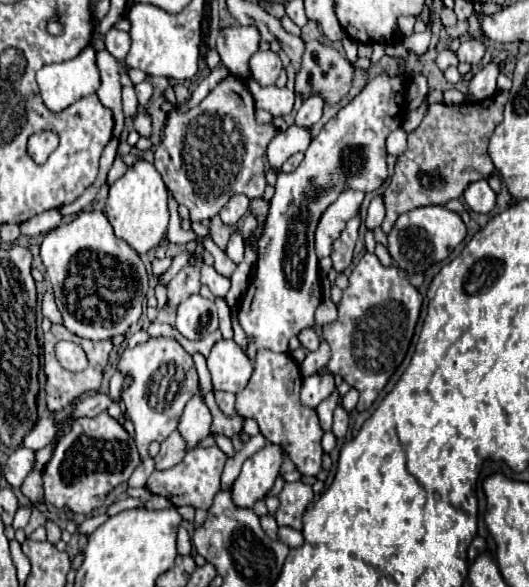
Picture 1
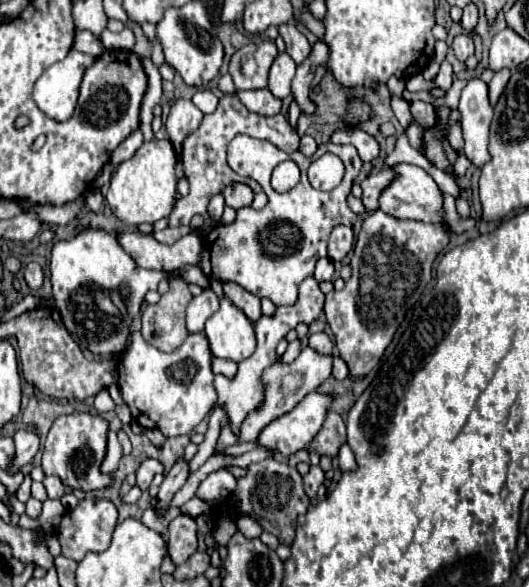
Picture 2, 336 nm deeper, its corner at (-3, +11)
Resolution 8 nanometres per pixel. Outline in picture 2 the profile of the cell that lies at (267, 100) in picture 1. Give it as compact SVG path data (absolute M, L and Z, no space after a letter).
M279 54L269 72L269 90L275 98L287 98L291 94L291 80L295 78L295 62L289 54Z

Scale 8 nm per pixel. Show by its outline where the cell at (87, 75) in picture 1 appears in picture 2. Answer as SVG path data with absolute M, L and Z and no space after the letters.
M71 50L63 60L51 64L35 82L33 100L37 106L53 120L71 118L77 106L81 78L93 62L95 56Z

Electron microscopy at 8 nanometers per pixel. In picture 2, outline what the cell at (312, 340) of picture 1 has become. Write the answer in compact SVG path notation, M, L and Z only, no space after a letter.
M317 332L317 334L309 334L309 346L315 348L321 354L331 354L333 352L333 342L329 340L329 336L325 332Z

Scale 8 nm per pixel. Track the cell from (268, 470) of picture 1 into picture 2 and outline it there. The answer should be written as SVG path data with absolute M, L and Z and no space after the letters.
M321 392L307 394L291 412L273 420L259 434L259 444L273 454L291 456L299 450L305 450L315 434L321 430L331 396Z

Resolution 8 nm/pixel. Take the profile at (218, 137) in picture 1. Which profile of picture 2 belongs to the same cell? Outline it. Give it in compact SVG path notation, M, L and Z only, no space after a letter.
M225 94L221 100L219 100L219 106L213 114L205 114L203 116L203 122L201 126L185 138L183 142L183 168L185 168L185 178L189 180L189 196L185 200L179 200L175 210L171 212L169 216L169 226L181 226L181 224L189 224L189 220L195 216L195 214L201 214L205 216L207 214L207 204L209 200L219 194L227 184L233 184L233 182L241 182L241 184L247 184L255 194L261 192L261 186L251 180L251 178L243 178L239 176L237 172L233 172L227 164L227 146L229 142L239 134L247 134L247 136L253 136L253 138L259 138L259 140L267 140L271 144L275 144L279 150L291 154L299 148L299 136L297 132L289 126L289 122L285 120L283 114L275 114L275 116L261 116L261 114L255 114L251 110L247 110L241 100L235 96L235 94Z

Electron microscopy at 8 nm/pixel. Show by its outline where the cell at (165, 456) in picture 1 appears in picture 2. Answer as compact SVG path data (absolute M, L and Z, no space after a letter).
M147 458L137 470L137 486L141 490L147 490L151 480L153 480L153 476L159 474L159 472L163 472L163 464L159 460L155 460L155 458Z

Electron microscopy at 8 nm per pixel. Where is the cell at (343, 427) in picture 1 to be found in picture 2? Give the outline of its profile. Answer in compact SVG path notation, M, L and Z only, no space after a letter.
M333 410L327 412L327 418L323 422L323 428L319 430L319 434L315 436L315 440L311 442L311 448L323 456L337 456L339 452L339 446L347 440L347 434L345 434L345 422L341 420L341 416Z

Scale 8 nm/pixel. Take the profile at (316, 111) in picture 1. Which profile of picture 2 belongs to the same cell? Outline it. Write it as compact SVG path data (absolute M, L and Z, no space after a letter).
M281 24L279 26L279 34L283 36L285 44L287 44L287 54L295 60L295 64L303 64L303 60L307 60L307 56L311 54L311 44L307 42L307 38L295 28L295 24Z

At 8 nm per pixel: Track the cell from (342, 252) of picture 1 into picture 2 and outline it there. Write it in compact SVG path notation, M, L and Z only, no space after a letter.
M337 226L329 238L329 258L341 262L353 248L353 230L349 226Z

